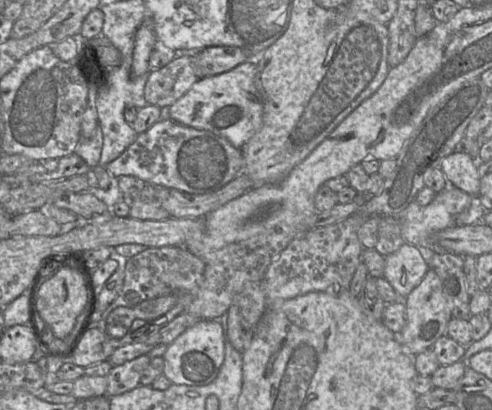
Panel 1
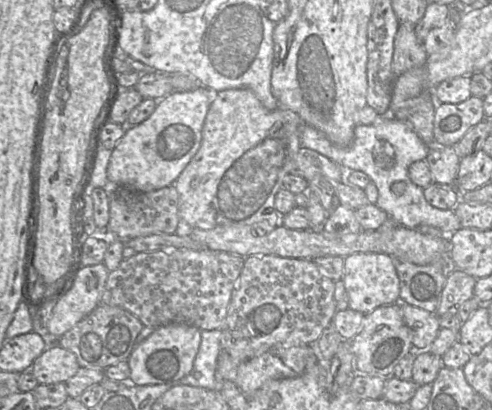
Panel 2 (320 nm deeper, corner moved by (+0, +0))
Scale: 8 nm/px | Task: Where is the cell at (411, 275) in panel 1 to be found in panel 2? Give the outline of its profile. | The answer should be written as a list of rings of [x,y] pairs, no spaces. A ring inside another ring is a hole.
[[[354,253],[344,257],[342,282],[348,294],[349,309],[366,315],[381,306],[400,302],[400,282],[392,257],[385,253]]]

